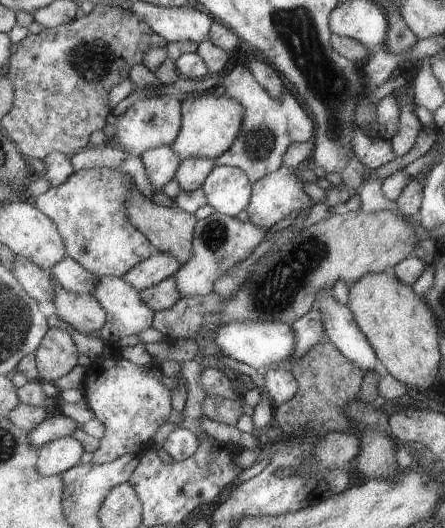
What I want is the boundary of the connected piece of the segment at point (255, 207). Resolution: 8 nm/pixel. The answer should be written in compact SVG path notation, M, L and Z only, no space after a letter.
M286 167L274 171L273 174L266 175L265 178L254 182L253 201L246 207L246 213L250 215L250 221L258 227L264 227L266 232L270 231L276 223L289 217L293 213L300 213L305 209L311 209L315 203L311 199L304 187L303 182L296 177L296 173Z

